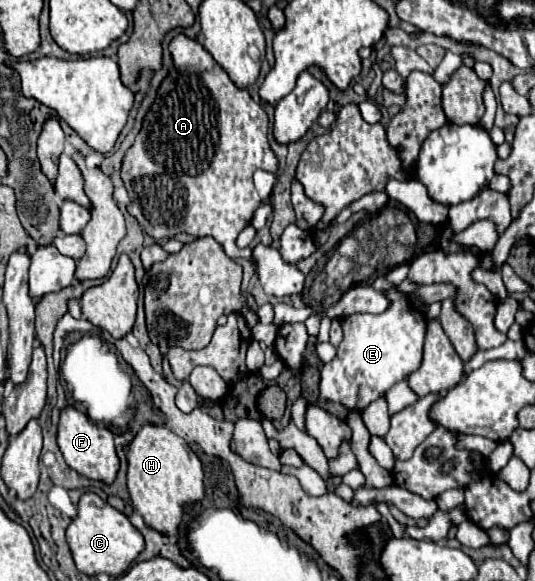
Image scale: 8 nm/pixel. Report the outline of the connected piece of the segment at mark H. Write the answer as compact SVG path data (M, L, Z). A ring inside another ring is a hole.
M143 426L133 438L127 454L127 488L133 510L143 516L145 524L165 536L179 536L179 524L185 508L199 504L205 496L203 468L189 444L165 426Z

